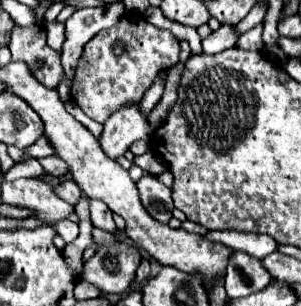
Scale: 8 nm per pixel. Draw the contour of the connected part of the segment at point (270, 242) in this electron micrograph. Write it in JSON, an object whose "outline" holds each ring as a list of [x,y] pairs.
{"outline":[[[209,231],[203,235],[207,241],[221,241],[223,245],[235,249],[235,251],[245,251],[251,257],[265,257],[273,251],[279,249],[279,243],[269,237],[269,235],[261,235],[261,233],[241,233],[241,231]]]}

